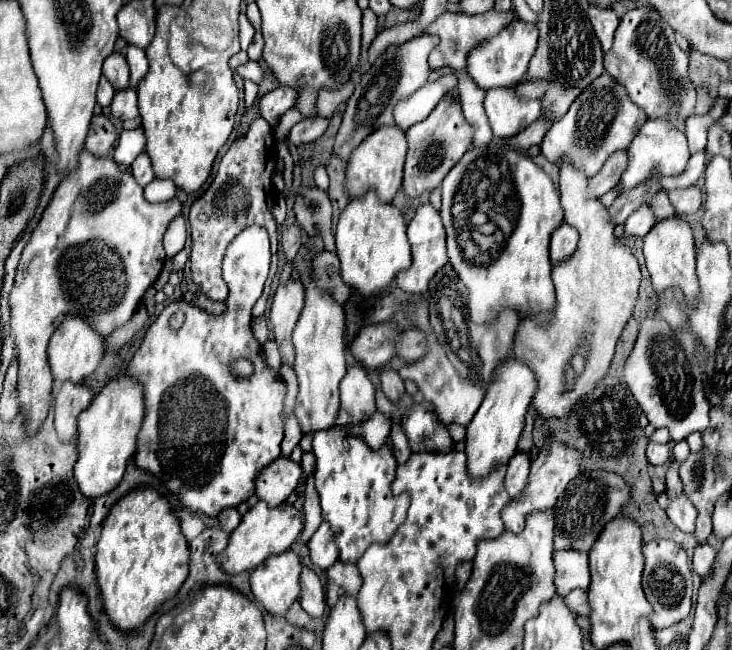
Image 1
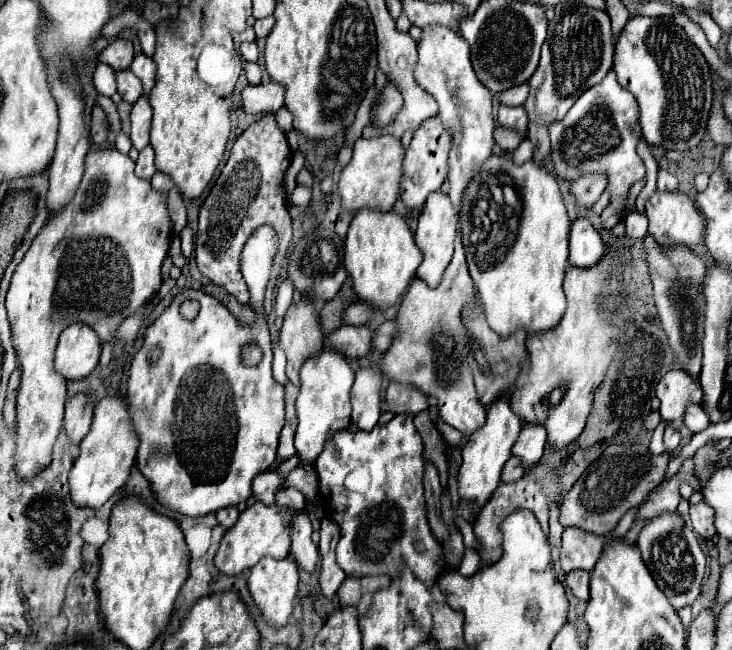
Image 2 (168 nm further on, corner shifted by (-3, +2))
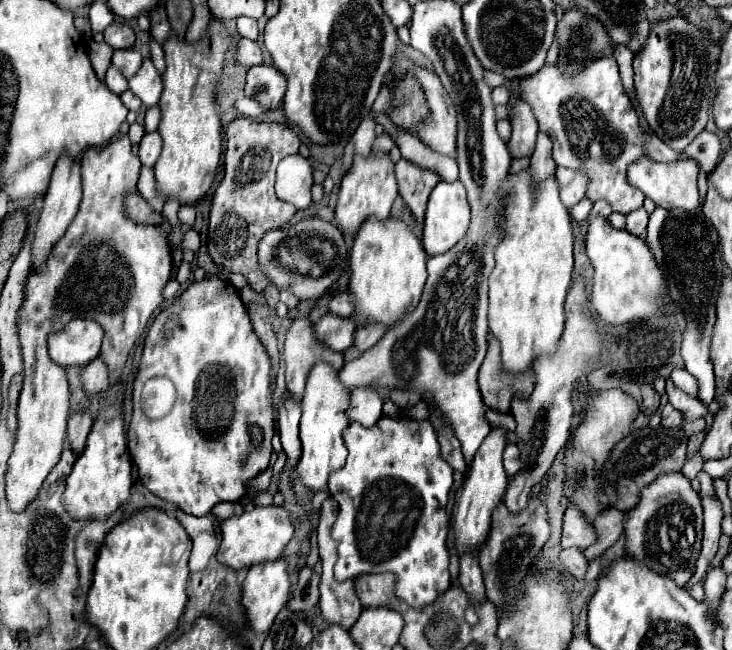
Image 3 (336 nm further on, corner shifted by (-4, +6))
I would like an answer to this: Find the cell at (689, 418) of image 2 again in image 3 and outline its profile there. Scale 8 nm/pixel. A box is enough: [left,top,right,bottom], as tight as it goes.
[670,369,698,399]

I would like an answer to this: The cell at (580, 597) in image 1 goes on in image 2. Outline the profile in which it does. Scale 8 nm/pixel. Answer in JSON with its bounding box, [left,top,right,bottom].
[565,571,589,601]

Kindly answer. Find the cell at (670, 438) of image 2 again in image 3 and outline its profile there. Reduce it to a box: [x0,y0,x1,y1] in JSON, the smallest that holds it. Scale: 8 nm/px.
[662,405,682,427]

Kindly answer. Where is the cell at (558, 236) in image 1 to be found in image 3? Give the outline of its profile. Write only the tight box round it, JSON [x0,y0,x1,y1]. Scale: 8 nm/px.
[586,217,666,325]

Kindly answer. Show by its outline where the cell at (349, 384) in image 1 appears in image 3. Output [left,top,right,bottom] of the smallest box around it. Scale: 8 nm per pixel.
[348,387,382,427]

